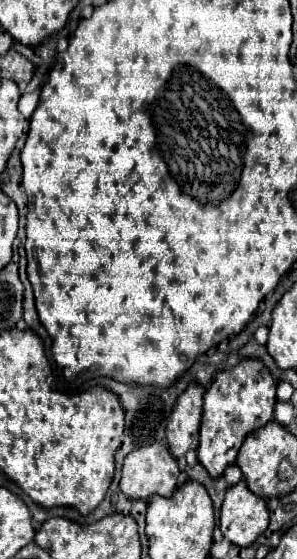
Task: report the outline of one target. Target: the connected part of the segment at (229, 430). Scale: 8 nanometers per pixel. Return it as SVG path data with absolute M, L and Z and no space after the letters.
M243 359L231 369L217 373L203 403L203 429L197 457L213 479L221 477L227 465L233 465L245 437L273 419L275 389L269 369L259 359Z

